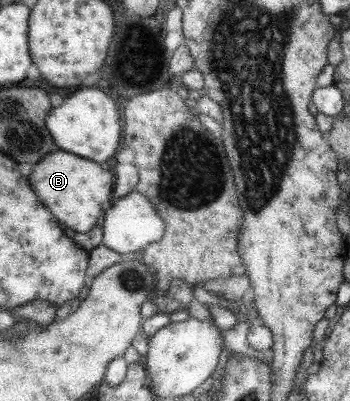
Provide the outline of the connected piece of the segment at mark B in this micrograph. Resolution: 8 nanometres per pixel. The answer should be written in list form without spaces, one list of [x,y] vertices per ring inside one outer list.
[[[52,152],[48,158],[40,160],[40,166],[34,166],[32,178],[32,190],[38,195],[38,199],[60,222],[74,230],[74,232],[88,232],[96,218],[102,212],[102,204],[110,200],[114,178],[110,172],[102,170],[98,164],[90,159],[84,160],[78,155],[62,152]]]

